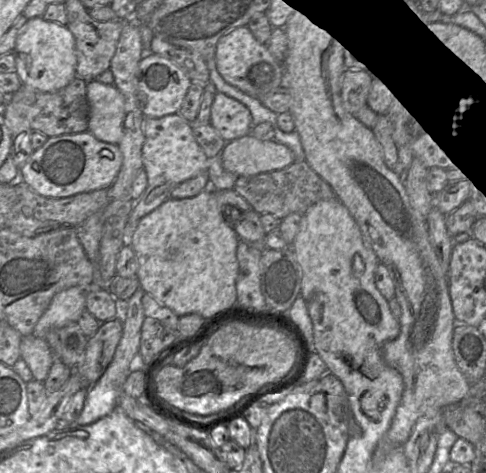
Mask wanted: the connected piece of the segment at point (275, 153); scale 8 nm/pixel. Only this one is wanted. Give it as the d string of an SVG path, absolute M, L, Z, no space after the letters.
M251 133L227 142L220 157L223 168L237 177L280 170L295 161L287 146L274 140L259 140Z

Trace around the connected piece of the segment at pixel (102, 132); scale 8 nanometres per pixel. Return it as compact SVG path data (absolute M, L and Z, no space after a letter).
M97 80L87 83L88 131L98 140L116 144L124 133L124 97L114 85Z

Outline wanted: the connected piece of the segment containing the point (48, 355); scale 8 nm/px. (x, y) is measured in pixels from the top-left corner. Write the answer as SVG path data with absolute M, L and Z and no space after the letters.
M32 334L22 336L20 355L31 370L33 378L43 382L53 363L53 355L47 341Z

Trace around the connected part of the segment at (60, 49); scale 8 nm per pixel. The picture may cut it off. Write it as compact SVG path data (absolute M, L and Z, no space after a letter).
M43 17L28 19L16 38L14 54L15 71L22 86L50 93L67 86L77 76L75 39L66 25L47 21Z

